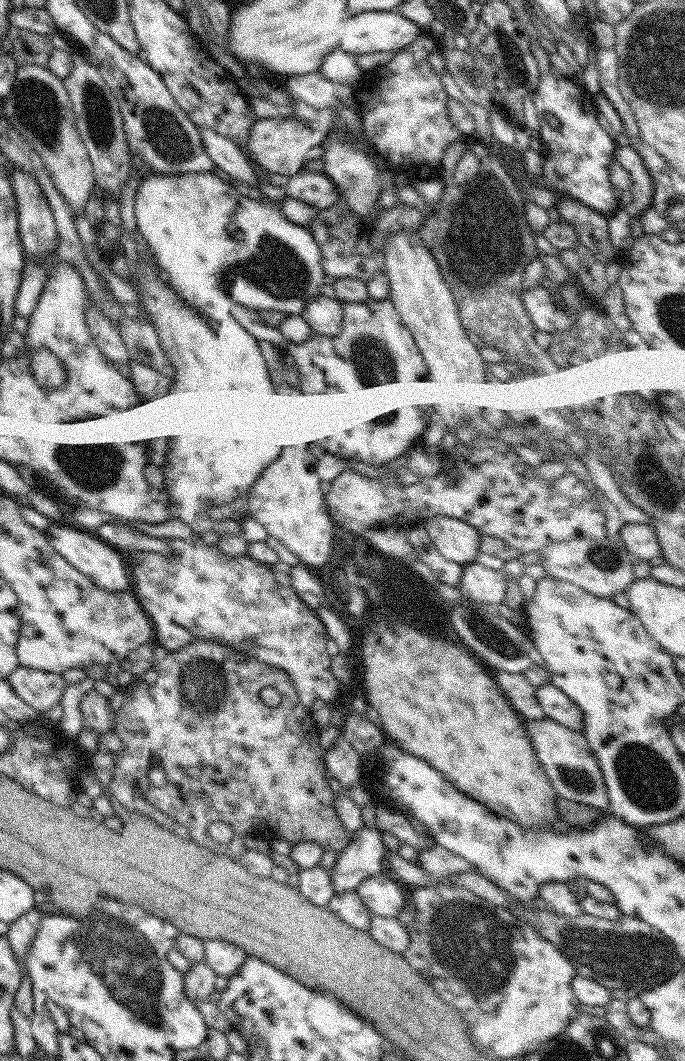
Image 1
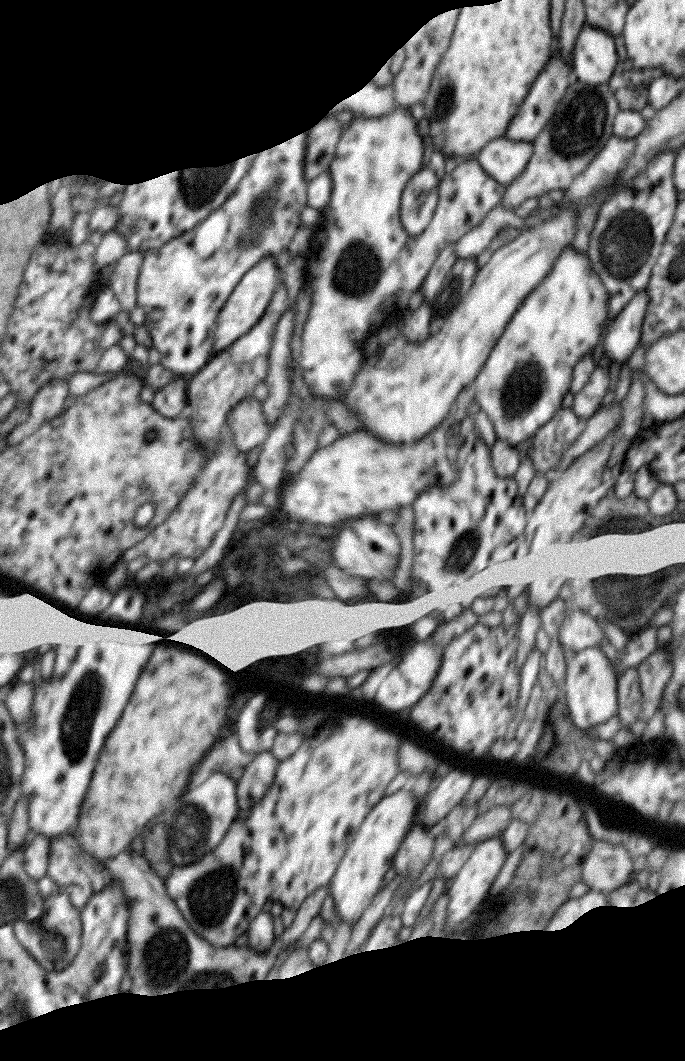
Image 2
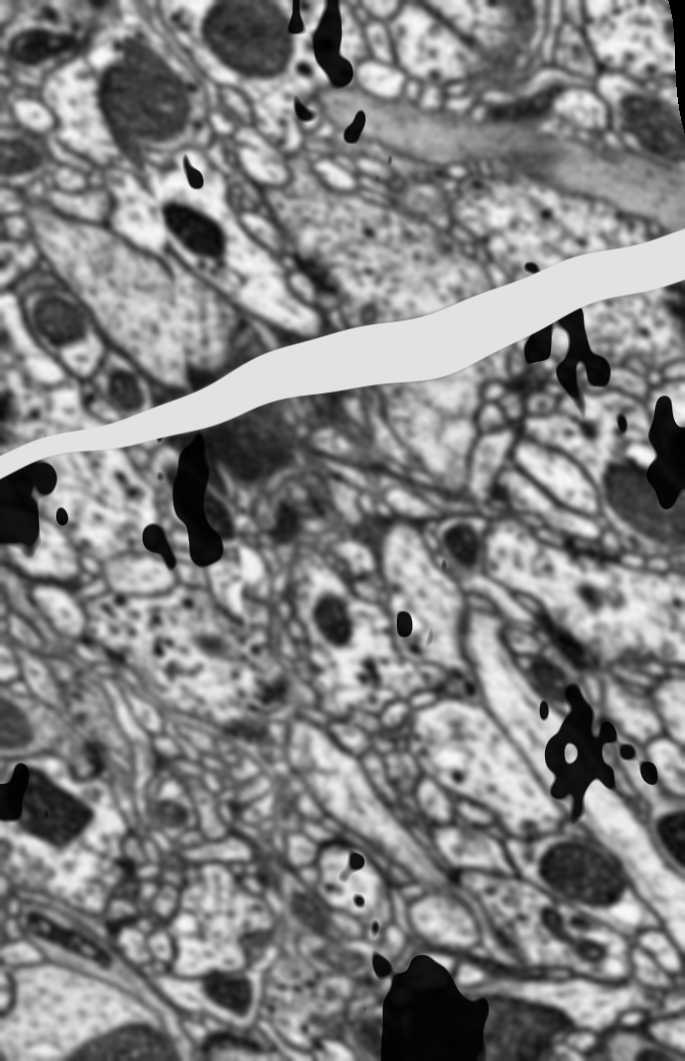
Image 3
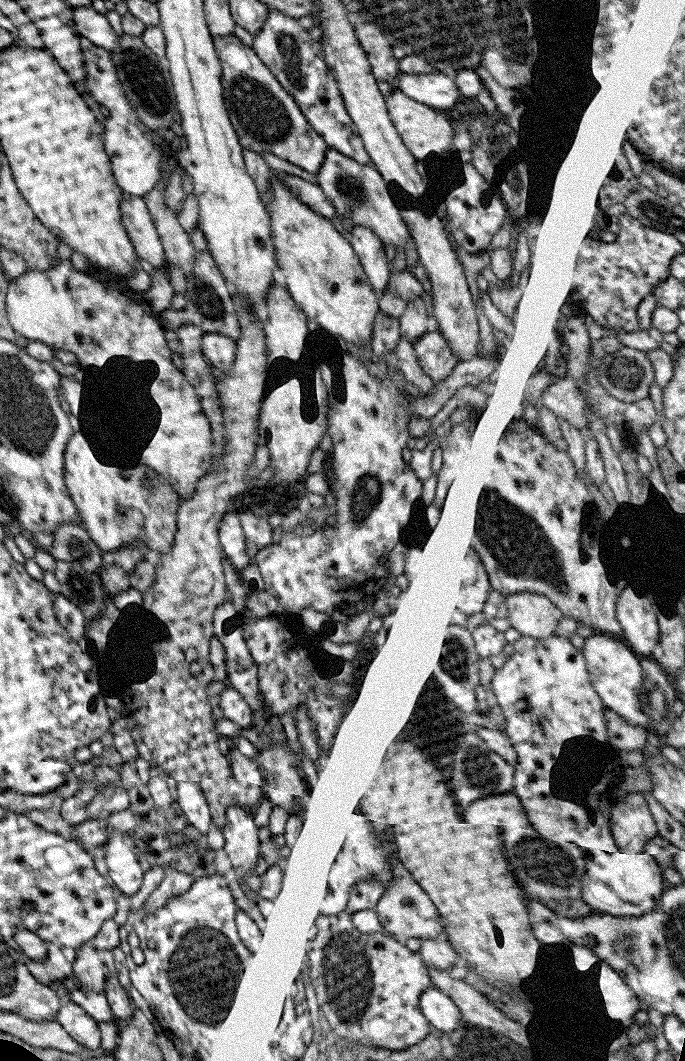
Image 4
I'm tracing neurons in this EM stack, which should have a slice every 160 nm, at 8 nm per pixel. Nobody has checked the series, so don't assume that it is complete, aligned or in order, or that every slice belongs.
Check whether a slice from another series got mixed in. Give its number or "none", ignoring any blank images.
none

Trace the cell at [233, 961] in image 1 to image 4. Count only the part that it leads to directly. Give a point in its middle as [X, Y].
[121, 851]

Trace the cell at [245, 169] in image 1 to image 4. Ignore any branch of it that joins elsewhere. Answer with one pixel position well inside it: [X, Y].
[359, 193]

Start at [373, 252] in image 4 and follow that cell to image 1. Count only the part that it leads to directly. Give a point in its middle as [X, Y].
[302, 186]

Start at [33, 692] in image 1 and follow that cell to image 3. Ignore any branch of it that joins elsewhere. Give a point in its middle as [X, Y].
[619, 378]

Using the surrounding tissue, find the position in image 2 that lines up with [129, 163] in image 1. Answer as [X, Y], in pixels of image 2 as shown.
[585, 212]

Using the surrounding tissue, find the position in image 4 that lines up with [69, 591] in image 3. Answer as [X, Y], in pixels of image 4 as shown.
[612, 628]

